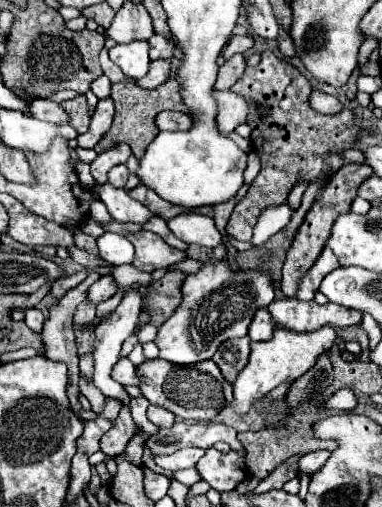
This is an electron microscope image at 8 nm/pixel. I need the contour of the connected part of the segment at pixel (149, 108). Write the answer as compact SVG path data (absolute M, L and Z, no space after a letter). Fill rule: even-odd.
M170 78L166 80L164 84L160 84L158 88L154 90L146 90L146 88L140 88L134 80L122 80L118 84L112 86L112 100L114 100L114 106L116 106L116 114L114 114L114 126L112 130L100 140L100 144L96 144L96 152L104 152L108 148L112 148L114 144L118 142L126 142L130 148L132 148L132 154L136 158L142 158L144 156L144 150L146 146L152 142L152 138L160 132L158 126L156 126L156 114L162 112L162 110L178 110L180 106L180 112L186 112L190 114L188 106L184 104L182 100L182 86L176 78Z

